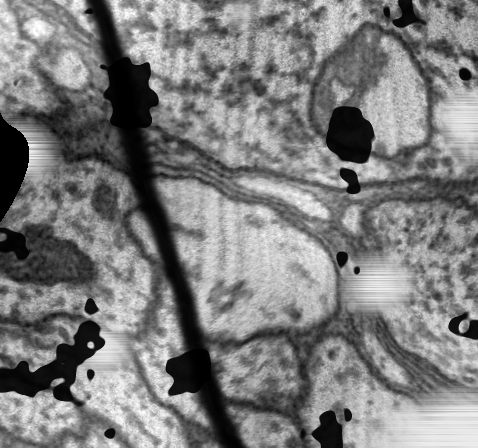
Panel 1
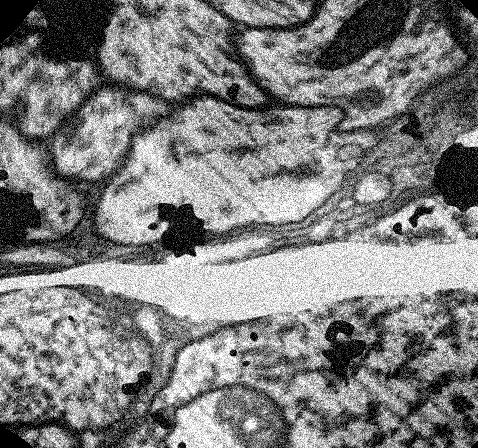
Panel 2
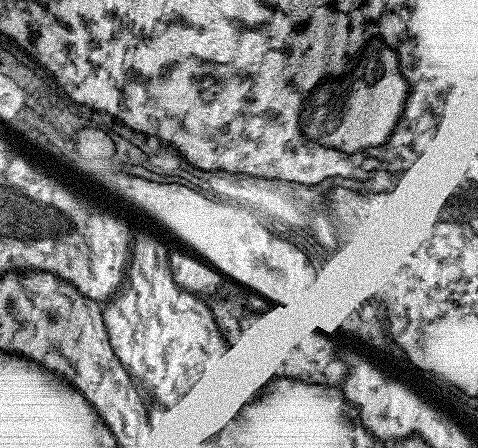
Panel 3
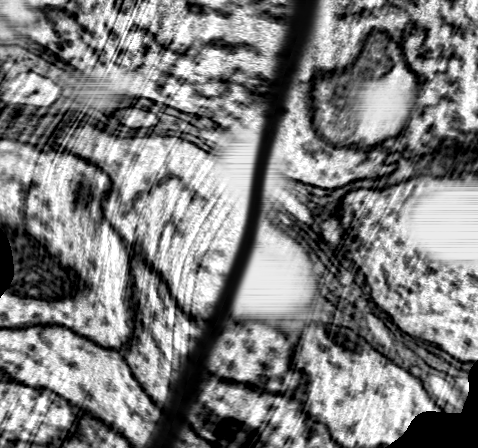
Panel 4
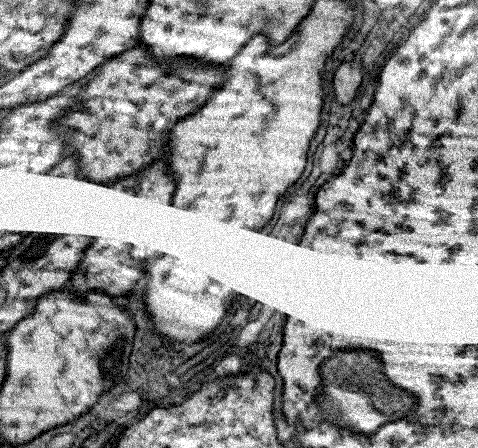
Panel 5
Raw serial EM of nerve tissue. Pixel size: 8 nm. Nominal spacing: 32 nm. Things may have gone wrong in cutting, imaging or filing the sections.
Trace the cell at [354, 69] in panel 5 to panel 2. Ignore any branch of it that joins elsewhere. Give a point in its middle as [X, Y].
[373, 187]

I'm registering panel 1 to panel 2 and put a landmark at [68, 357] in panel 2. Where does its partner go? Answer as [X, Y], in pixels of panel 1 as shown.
[422, 274]

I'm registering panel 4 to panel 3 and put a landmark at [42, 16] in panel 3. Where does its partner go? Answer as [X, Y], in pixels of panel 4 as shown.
[72, 27]

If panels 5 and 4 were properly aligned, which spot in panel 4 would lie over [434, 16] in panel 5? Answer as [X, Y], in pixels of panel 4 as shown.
[66, 53]

